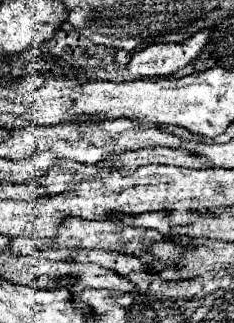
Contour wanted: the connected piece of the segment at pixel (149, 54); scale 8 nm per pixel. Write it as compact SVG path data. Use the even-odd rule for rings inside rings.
M201 30L181 44L151 44L135 52L129 60L129 72L133 78L159 78L171 76L179 68L187 66L197 58L209 40L211 30Z

